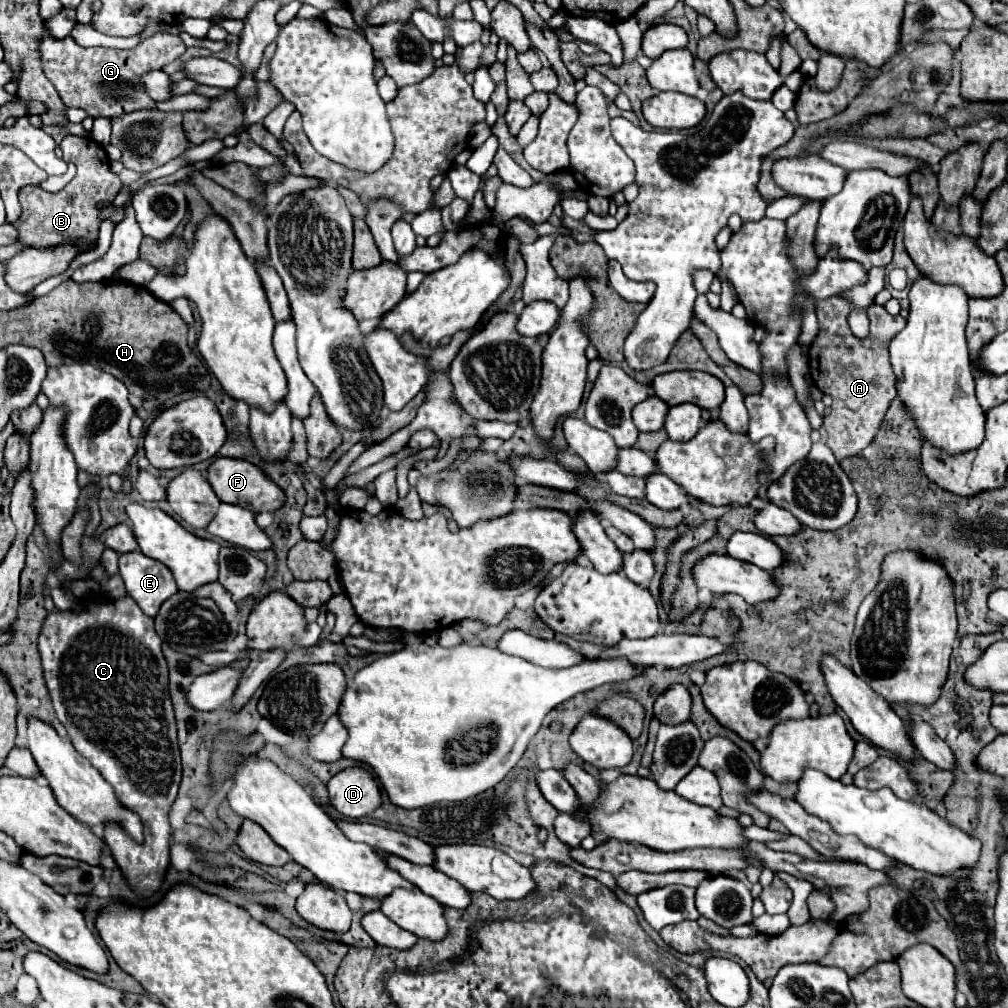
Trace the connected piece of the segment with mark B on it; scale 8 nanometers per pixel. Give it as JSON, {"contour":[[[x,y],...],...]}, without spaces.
{"contour":[[[66,136],[62,142],[62,158],[66,162],[74,162],[78,172],[76,176],[56,194],[46,192],[42,188],[26,186],[20,190],[20,206],[22,216],[14,222],[14,228],[20,234],[20,242],[32,248],[48,248],[58,244],[76,244],[86,246],[98,238],[100,230],[100,210],[96,204],[100,200],[114,200],[120,192],[122,184],[116,174],[112,174],[108,168],[110,160],[104,152],[104,148],[92,142],[92,138],[82,136]]]}

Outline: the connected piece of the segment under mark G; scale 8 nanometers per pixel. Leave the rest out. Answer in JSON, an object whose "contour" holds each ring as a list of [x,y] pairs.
{"contour":[[[48,32],[40,44],[42,68],[46,78],[58,90],[62,102],[70,108],[82,108],[92,118],[114,118],[132,110],[154,108],[154,100],[138,86],[138,78],[146,72],[160,70],[164,64],[180,58],[186,52],[180,36],[168,32],[156,32],[142,40],[134,50],[110,50],[110,48],[82,48],[72,38],[54,40]]]}

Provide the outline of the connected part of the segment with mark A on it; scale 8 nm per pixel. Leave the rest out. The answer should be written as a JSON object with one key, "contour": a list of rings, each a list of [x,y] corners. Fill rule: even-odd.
{"contour":[[[840,296],[816,302],[818,336],[808,352],[810,376],[816,388],[832,396],[830,412],[824,416],[824,428],[828,432],[826,444],[834,452],[838,462],[848,456],[856,456],[874,440],[884,414],[888,412],[890,402],[896,396],[888,346],[894,334],[898,334],[906,326],[906,320],[900,314],[892,316],[884,306],[874,304],[868,308],[870,334],[866,338],[856,338],[850,332],[846,320],[848,312],[850,302]]]}

